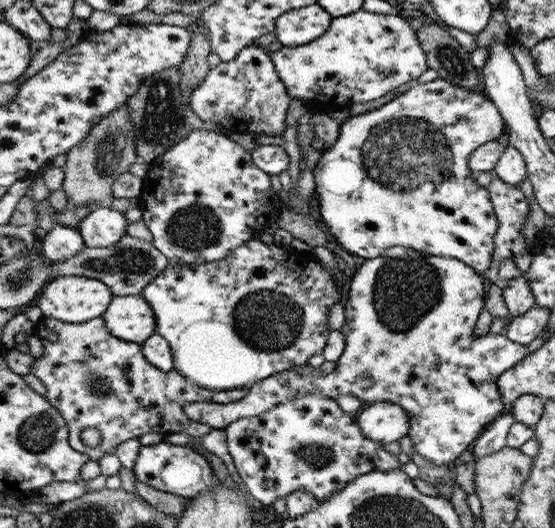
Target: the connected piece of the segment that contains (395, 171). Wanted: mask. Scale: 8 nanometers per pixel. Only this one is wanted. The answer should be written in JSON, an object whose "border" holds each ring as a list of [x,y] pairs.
{"border":[[[436,79],[424,84],[418,83],[414,88],[407,92],[397,94],[396,98],[381,108],[367,111],[358,116],[350,116],[345,124],[340,125],[340,136],[338,141],[322,151],[320,160],[314,168],[313,176],[315,182],[315,193],[318,198],[318,210],[320,218],[328,228],[328,234],[334,237],[338,243],[352,255],[359,255],[368,258],[376,258],[383,254],[388,248],[402,246],[404,248],[413,248],[418,252],[427,253],[430,256],[452,257],[465,261],[472,268],[475,268],[479,274],[486,273],[489,266],[494,263],[495,254],[495,236],[499,232],[498,213],[492,204],[489,190],[476,183],[470,170],[468,170],[468,159],[476,148],[482,147],[488,142],[497,141],[504,138],[507,133],[506,122],[503,120],[502,113],[484,93],[468,92],[464,88],[458,88],[458,85],[452,84],[449,80]]]}

